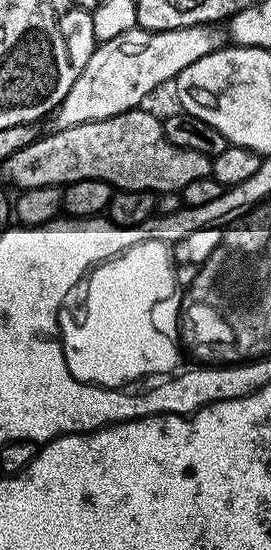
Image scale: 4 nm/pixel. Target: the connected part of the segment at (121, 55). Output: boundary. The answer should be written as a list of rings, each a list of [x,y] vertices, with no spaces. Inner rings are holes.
[[[194,25],[173,31],[154,33],[138,27],[116,35],[114,39],[96,44],[89,63],[77,75],[77,83],[69,87],[69,95],[53,114],[54,123],[60,129],[68,129],[81,123],[109,119],[130,109],[138,109],[158,85],[174,82],[175,76],[189,63],[197,63],[205,55],[224,48],[225,33],[219,27]]]

